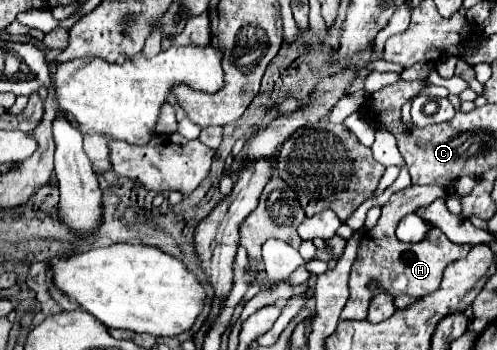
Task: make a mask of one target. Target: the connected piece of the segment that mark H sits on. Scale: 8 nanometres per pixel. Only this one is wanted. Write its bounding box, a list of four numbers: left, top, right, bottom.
[341,185,471,321]

